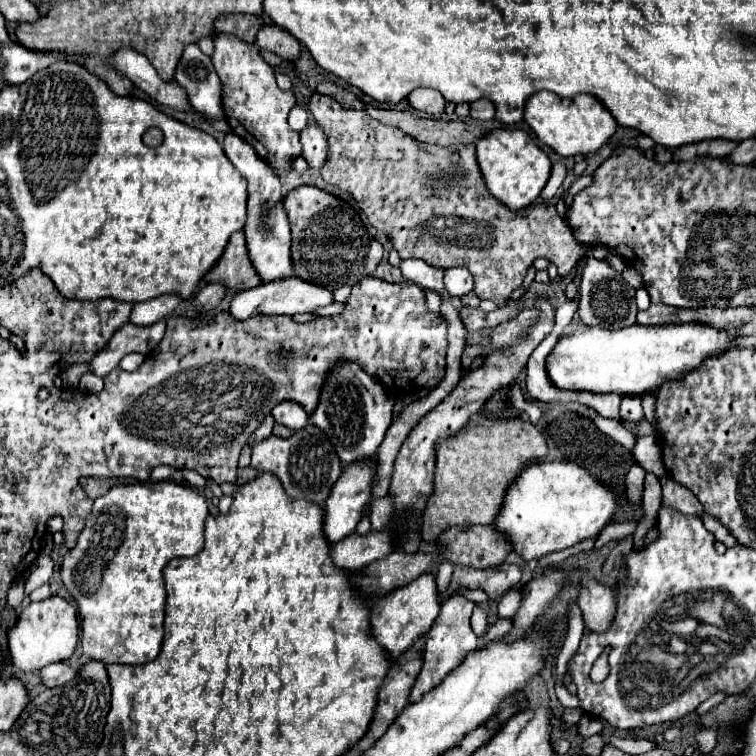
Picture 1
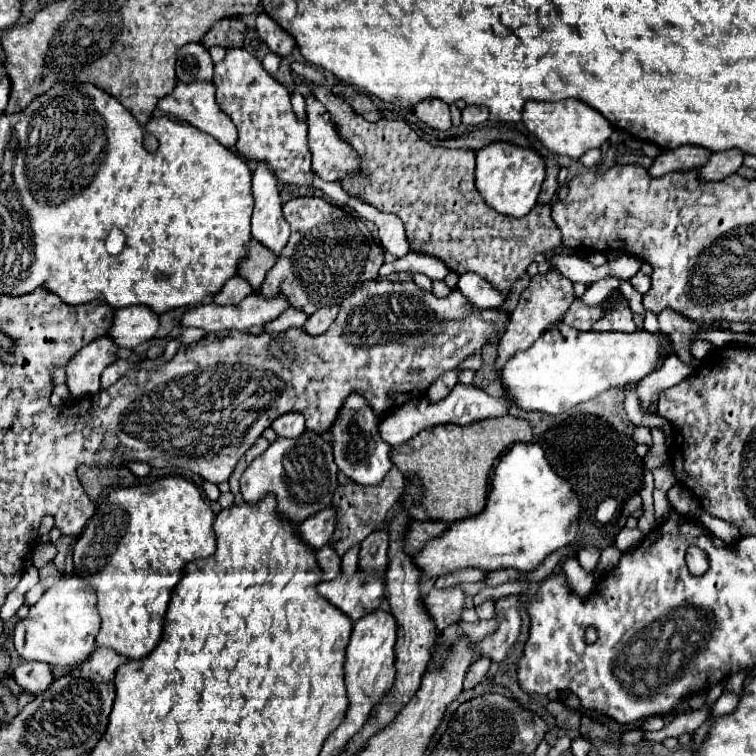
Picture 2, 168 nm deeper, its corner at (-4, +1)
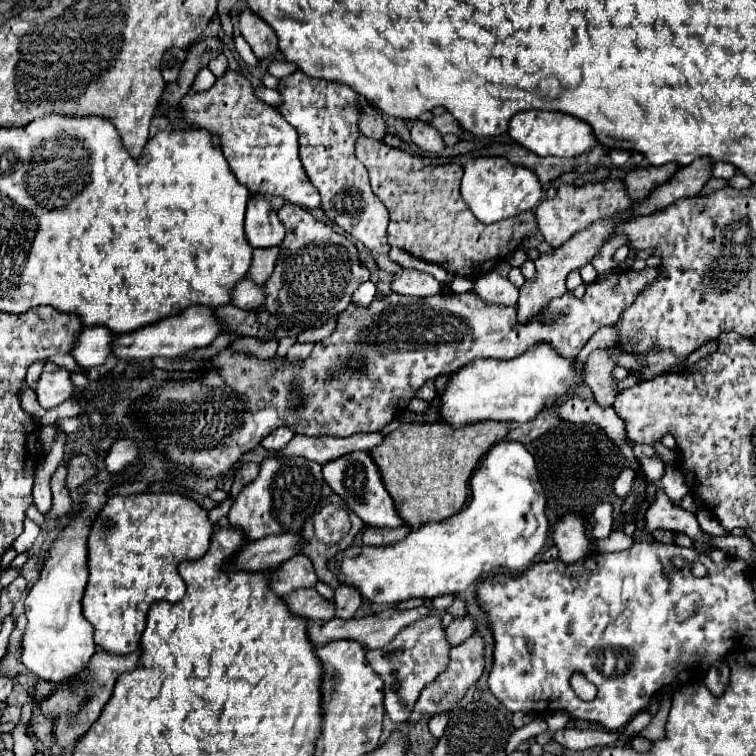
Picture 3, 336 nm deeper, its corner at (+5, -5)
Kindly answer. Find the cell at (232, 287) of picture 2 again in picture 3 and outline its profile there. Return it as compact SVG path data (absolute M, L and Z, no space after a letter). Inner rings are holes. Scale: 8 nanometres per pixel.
M242 279L236 289L232 289L232 305L240 309L258 309L264 303L264 291L250 279Z

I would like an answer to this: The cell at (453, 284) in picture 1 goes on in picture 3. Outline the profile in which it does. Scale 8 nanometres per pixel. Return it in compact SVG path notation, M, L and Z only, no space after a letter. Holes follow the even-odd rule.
M496 271L476 279L470 291L476 293L484 303L498 303L510 307L518 301L518 289L512 287L512 283Z

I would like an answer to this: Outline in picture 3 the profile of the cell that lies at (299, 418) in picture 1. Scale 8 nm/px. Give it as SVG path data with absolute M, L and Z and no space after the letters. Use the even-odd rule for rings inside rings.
M278 427L276 431L272 431L270 435L266 435L262 439L262 447L268 449L268 451L280 451L282 447L288 445L288 441L294 437L292 429L290 427Z

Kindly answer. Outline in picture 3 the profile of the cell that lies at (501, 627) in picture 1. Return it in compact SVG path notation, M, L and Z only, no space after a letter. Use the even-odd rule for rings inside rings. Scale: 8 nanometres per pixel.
M450 713L434 716L429 721L429 731L435 739L439 739L444 734L448 724Z

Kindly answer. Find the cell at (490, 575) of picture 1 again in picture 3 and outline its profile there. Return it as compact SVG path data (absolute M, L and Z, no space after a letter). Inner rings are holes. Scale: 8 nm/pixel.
M418 607L418 609L408 609L408 611L400 611L400 609L386 609L382 613L374 613L374 615L366 615L362 619L330 619L330 621L310 621L308 623L308 633L310 639L316 647L322 647L324 643L336 641L336 639L354 639L360 641L362 645L366 645L368 649L380 649L386 643L390 643L404 627L410 627L412 623L416 623L418 619L426 619L430 617L432 611L428 607Z

